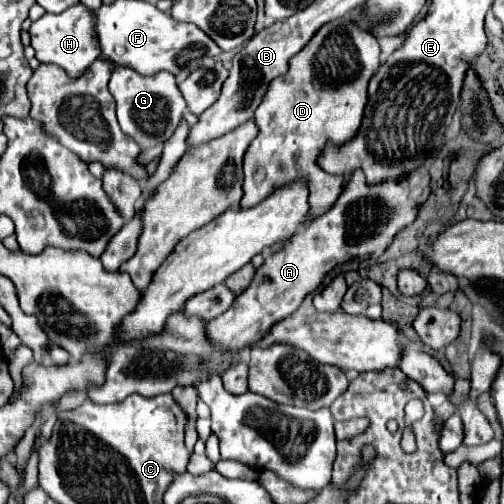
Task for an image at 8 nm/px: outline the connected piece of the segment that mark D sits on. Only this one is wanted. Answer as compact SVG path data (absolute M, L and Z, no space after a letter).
M329 22L289 60L289 70L269 84L253 118L259 126L259 134L247 148L243 160L245 180L241 208L251 208L277 188L301 178L313 194L313 200L309 200L311 220L333 206L349 176L333 176L321 170L317 158L321 150L325 150L325 144L341 146L359 132L367 104L367 84L381 64L379 54L377 38L365 32L365 28L357 28L353 22Z

